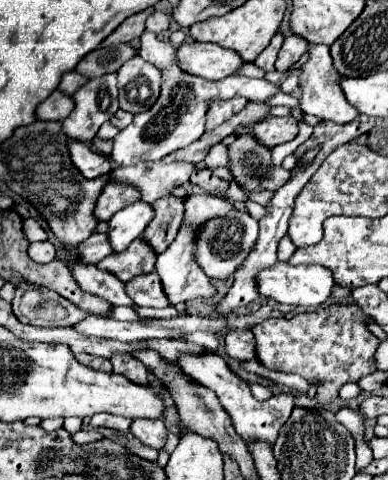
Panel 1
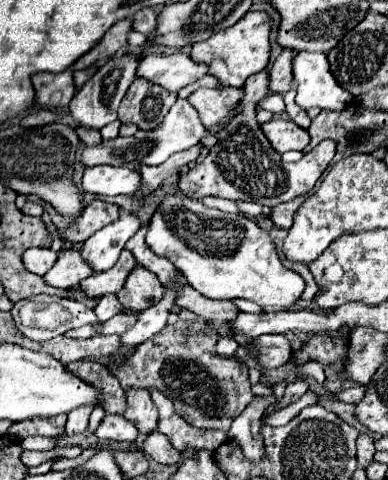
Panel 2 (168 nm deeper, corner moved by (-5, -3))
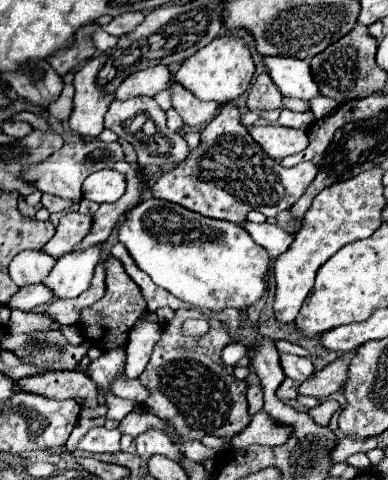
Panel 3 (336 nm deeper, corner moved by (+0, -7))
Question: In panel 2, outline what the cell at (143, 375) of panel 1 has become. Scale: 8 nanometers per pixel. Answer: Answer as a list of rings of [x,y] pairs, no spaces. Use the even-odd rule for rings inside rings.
[[[128,388],[126,394],[126,410],[124,418],[130,420],[142,434],[150,434],[158,424],[158,410],[152,404],[150,392],[146,388]]]

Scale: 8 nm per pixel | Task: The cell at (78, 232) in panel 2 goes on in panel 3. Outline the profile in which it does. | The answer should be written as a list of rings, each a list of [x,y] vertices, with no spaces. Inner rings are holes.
[[[79,212],[63,214],[55,236],[43,246],[43,252],[53,258],[59,258],[71,252],[71,248],[75,248],[89,230],[91,230],[91,216],[79,214]]]

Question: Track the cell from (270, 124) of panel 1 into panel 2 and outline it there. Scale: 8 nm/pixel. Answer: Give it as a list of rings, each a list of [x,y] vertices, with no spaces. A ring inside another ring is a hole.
[[[274,118],[266,124],[262,124],[262,132],[270,140],[272,148],[280,154],[284,154],[288,150],[304,150],[310,142],[308,132],[300,126],[296,126],[292,120]]]

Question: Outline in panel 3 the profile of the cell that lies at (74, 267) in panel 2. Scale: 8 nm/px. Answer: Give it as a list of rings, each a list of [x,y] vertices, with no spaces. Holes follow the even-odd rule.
[[[35,284],[35,286],[23,286],[19,288],[19,292],[5,304],[9,310],[23,310],[29,312],[39,304],[47,304],[51,302],[53,296],[51,292],[47,292],[47,288],[43,288],[43,284]]]

